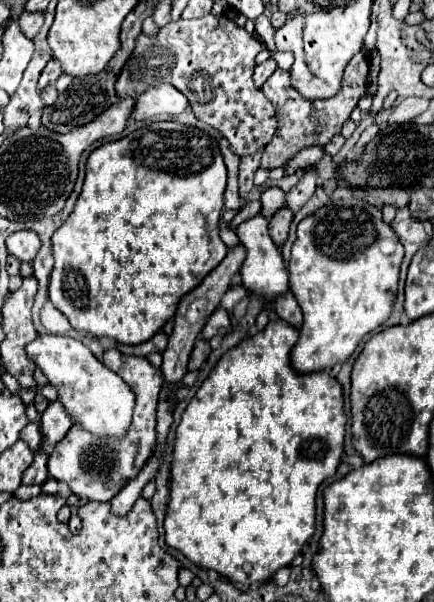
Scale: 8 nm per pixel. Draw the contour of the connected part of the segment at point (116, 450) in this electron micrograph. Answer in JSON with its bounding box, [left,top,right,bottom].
[48,348,162,502]

